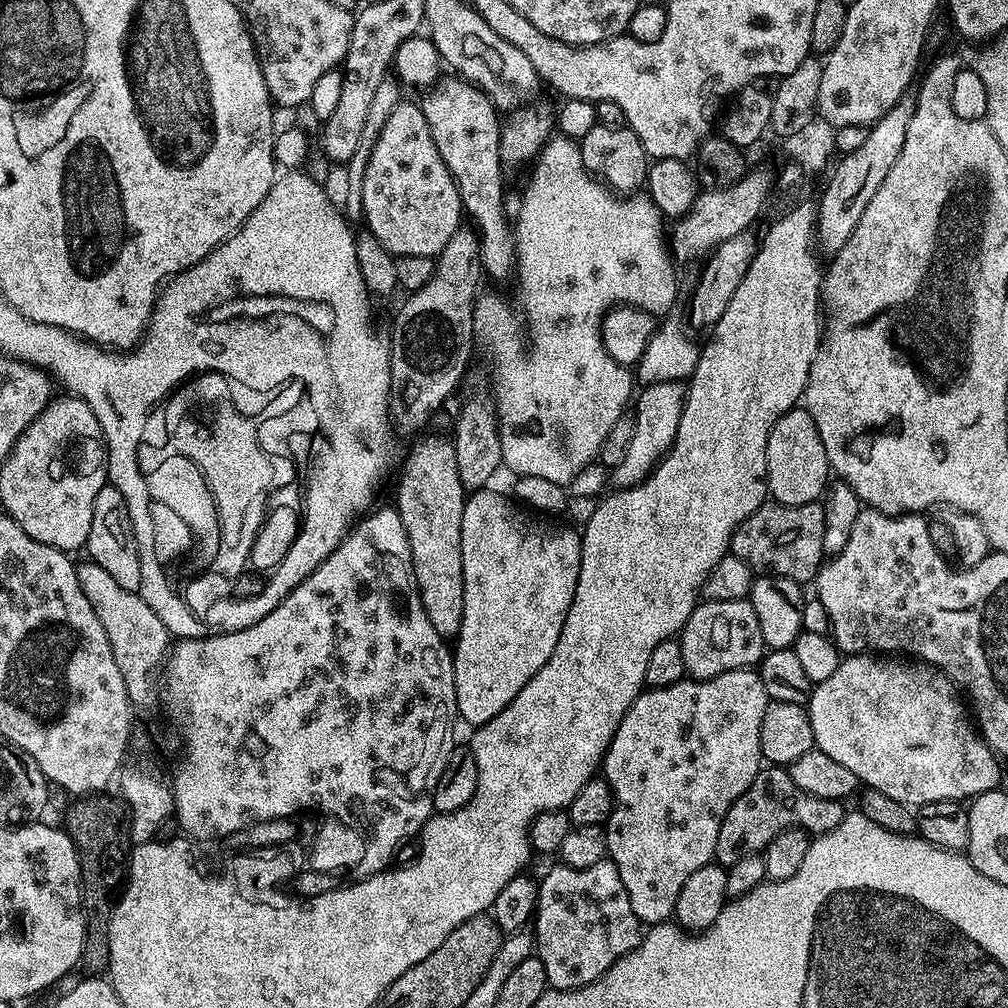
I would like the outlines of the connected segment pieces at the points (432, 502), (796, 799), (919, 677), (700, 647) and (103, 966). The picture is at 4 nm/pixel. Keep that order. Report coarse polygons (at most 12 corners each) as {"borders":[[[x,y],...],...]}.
{"borders":[[[451,439],[408,452],[394,507],[430,626],[460,635],[462,510]],[[761,767],[726,810],[715,863],[763,853],[791,828],[834,830],[839,800]],[[849,655],[806,701],[815,747],[913,806],[1001,787],[931,664]],[[748,599],[697,603],[678,634],[685,673],[759,665]],[[73,799],[62,827],[80,859],[83,967],[104,974],[127,881],[128,803]]]}

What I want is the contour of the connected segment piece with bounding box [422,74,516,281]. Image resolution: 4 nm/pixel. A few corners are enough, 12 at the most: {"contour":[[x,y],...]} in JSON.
{"contour":[[455,74],[422,100],[434,146],[480,237],[480,263],[512,280],[501,117]]}

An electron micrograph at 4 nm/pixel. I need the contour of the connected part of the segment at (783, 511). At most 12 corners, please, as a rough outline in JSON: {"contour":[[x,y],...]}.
{"contour":[[760,505],[731,555],[753,573],[815,581],[824,505]]}

